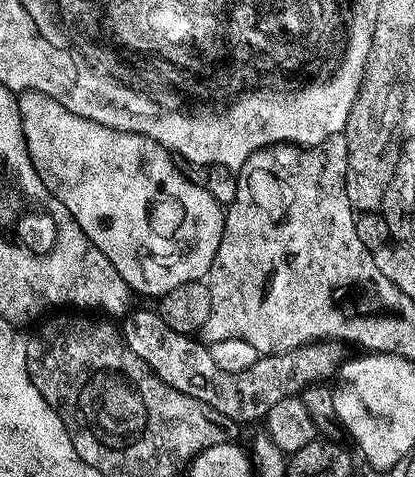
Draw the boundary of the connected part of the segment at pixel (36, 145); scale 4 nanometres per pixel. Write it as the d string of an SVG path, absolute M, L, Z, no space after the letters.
M23 91L16 96L17 111L21 114L21 132L25 135L25 148L33 159L33 166L40 169L50 180L57 182L58 191L55 197L69 211L69 215L77 222L79 229L88 237L94 247L98 247L105 254L107 261L115 268L121 280L134 292L141 295L154 295L160 297L166 295L171 289L184 283L195 283L204 280L213 267L213 258L219 249L221 229L225 224L222 204L214 199L210 191L204 186L188 183L185 175L172 163L170 152L162 147L155 139L146 135L129 131L117 131L115 128L102 127L93 120L85 119L70 111L59 98L53 98L44 91Z

